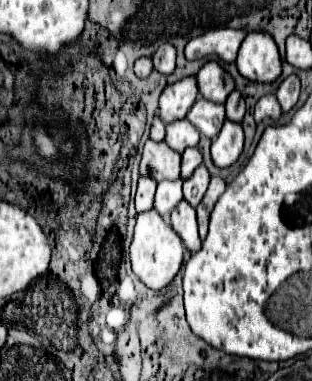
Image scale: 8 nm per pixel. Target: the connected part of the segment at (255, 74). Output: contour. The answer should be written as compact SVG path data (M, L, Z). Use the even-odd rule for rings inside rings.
M260 32L248 34L238 50L236 68L252 82L274 82L282 74L282 62L272 38Z

